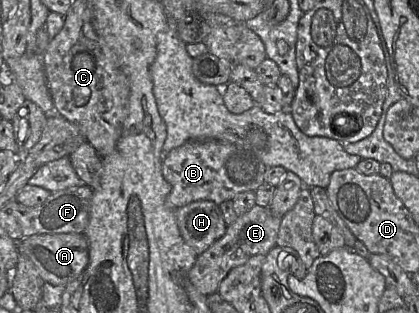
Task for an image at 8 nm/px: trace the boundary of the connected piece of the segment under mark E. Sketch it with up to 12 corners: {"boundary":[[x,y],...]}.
{"boundary":[[256,204],[197,256],[191,283],[217,293],[232,268],[276,246],[281,219]]}

